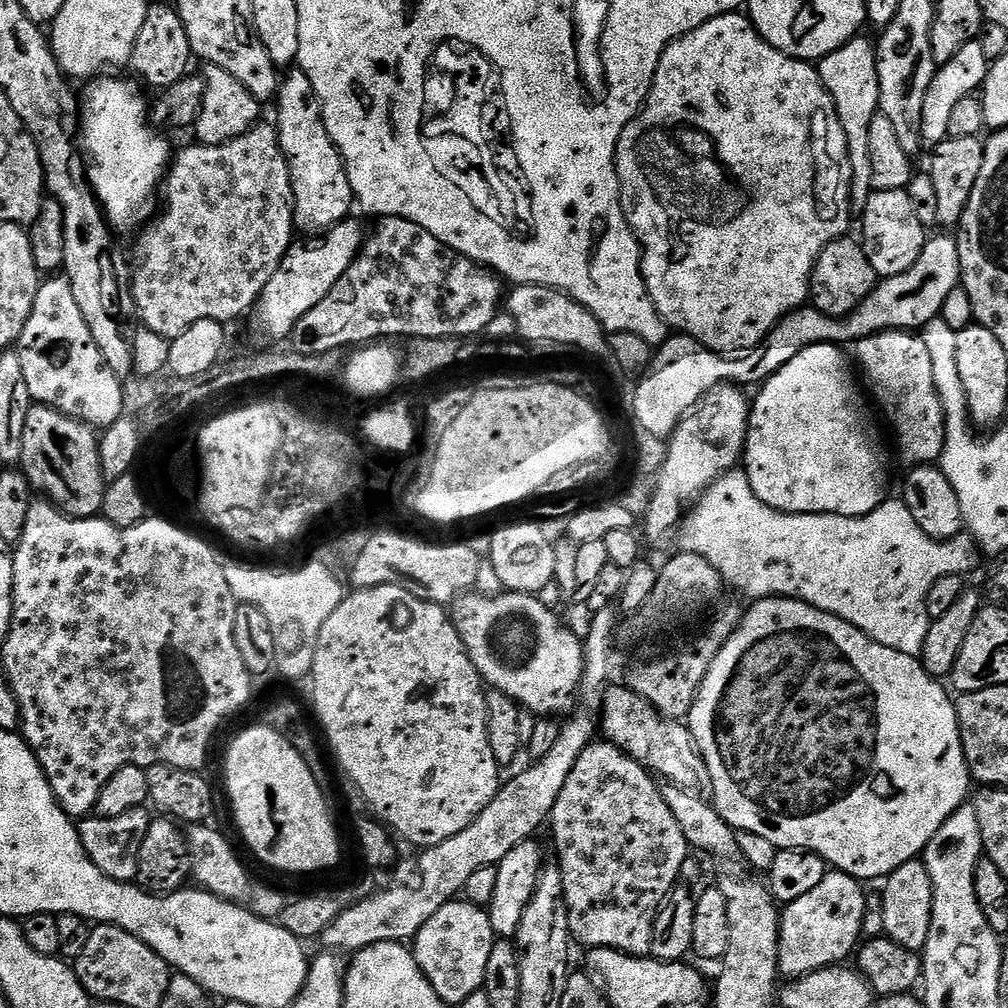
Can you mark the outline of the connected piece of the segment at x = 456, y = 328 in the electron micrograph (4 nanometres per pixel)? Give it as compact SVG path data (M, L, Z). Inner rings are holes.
M385 216L383 219L379 221L380 224L377 226L376 229L371 229L370 235L365 239L363 248L360 249L359 254L356 256L356 261L352 263L350 266L350 270L346 270L346 274L342 274L342 278L338 278L338 286L334 286L334 290L330 290L330 294L326 298L322 298L322 302L318 302L318 306L314 306L314 310L310 310L310 314L306 314L306 318L302 318L302 322L298 322L298 326L294 331L292 331L292 335L290 337L290 344L293 349L301 352L302 354L306 355L316 355L316 354L323 354L328 350L338 350L339 348L343 348L345 350L351 349L353 346L364 346L367 345L369 342L380 342L383 341L385 338L392 338L388 336L412 336L411 338L419 338L421 340L437 340L440 337L455 337L455 338L467 338L466 336L474 336L470 338L476 338L476 335L479 332L483 333L485 330L488 329L490 326L490 322L494 322L494 318L496 315L501 312L502 310L502 301L505 299L506 296L506 288L503 288L500 283L502 283L501 277L496 274L491 268L485 268L482 264L475 264L470 258L466 258L465 256L460 256L457 254L453 248L447 248L442 241L438 238L434 238L434 234L430 234L430 230L422 230L422 226L418 226L414 222L410 222L406 218L398 218L397 216Z

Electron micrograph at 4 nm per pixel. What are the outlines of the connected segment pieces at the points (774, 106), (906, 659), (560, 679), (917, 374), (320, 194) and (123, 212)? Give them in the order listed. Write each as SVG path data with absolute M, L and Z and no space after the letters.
M740 10L710 18L710 22L698 26L698 30L690 30L666 46L644 107L628 123L626 130L622 130L622 138L618 138L616 173L620 179L622 210L640 242L644 285L648 287L658 314L668 323L669 329L692 336L710 351L721 354L743 354L755 348L781 318L809 303L816 260L830 242L847 233L844 231L854 213L848 139L819 71L809 61L782 54L782 50L772 46Z
M768 596L764 600L755 601L751 607L749 612L747 609L741 615L740 625L732 637L724 643L722 650L718 650L698 690L696 701L692 703L692 711L686 717L686 723L712 774L714 806L719 810L720 817L737 832L759 834L774 842L778 850L803 848L806 852L816 852L835 871L853 876L855 880L883 881L891 872L898 870L898 866L917 859L930 838L938 834L942 822L946 822L950 814L958 811L973 791L974 781L964 757L953 697L948 697L949 689L944 689L940 685L943 683L932 676L917 657L874 642L850 622L818 610L805 600L794 600L791 596Z
M473 590L455 601L454 623L464 640L474 666L480 672L485 685L514 698L521 709L540 718L556 718L573 711L584 681L584 640L576 637L566 625L560 624L553 609L541 602L539 595L530 592L503 590L488 596Z
M889 328L887 332L875 332L873 336L867 336L861 340L857 340L854 345L854 351L856 351L856 356L854 352L854 360L858 365L859 371L862 373L864 371L863 379L866 381L868 379L868 384L872 387L871 395L874 397L876 395L876 400L880 403L880 408L882 411L888 415L888 420L890 423L896 427L896 444L900 447L900 456L902 459L908 463L908 466L919 466L921 464L936 464L937 461L941 459L944 455L944 443L946 442L946 422L944 421L944 404L942 398L939 394L939 388L934 380L934 365L930 362L930 349L926 347L926 342L924 341L923 335L917 334L912 330L905 330L903 328Z
M296 66L281 79L275 104L274 127L292 174L297 229L304 234L325 232L338 222L349 219L351 212L348 211L354 208L354 197L348 168L324 125L318 90L314 90L314 82L310 82L310 78Z
M101 75L87 85L88 97L82 100L79 131L83 139L85 136L90 143L100 144L100 168L89 167L87 173L105 217L113 229L128 232L153 219L152 199L156 196L156 187L165 183L174 159L174 147L148 125L148 104L143 94L136 92L137 81L115 80L112 76L115 75Z

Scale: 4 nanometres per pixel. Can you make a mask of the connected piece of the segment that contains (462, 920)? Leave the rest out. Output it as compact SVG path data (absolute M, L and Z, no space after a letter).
M467 899L450 900L426 926L416 935L414 941L414 955L418 966L424 971L424 977L434 986L438 998L442 998L449 1006L459 1006L470 994L481 991L486 978L486 966L490 966L490 954L494 950L498 934L492 928L492 917L479 904L469 904Z

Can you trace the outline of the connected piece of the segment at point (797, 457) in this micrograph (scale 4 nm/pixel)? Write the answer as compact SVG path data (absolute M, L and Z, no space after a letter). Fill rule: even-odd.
M835 344L808 345L763 381L756 400L754 396L751 401L742 471L750 478L754 494L774 510L865 516L889 499L888 452L884 449L884 436L868 409L869 397L860 393L861 381L854 371L853 361L849 353L847 356L844 352L847 351Z

